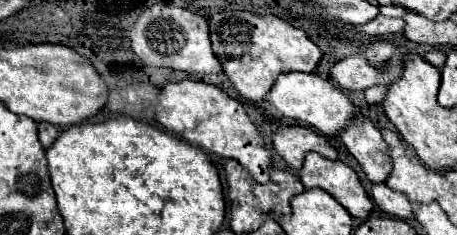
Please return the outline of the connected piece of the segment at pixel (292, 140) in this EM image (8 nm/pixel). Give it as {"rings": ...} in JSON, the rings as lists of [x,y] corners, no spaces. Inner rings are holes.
{"rings":[[[303,125],[279,127],[273,133],[273,145],[275,145],[275,151],[287,161],[287,165],[291,165],[295,169],[301,169],[305,155],[309,151],[315,151],[333,161],[339,159],[337,151],[329,145],[329,141],[323,135],[319,135],[315,129],[303,127]]]}

